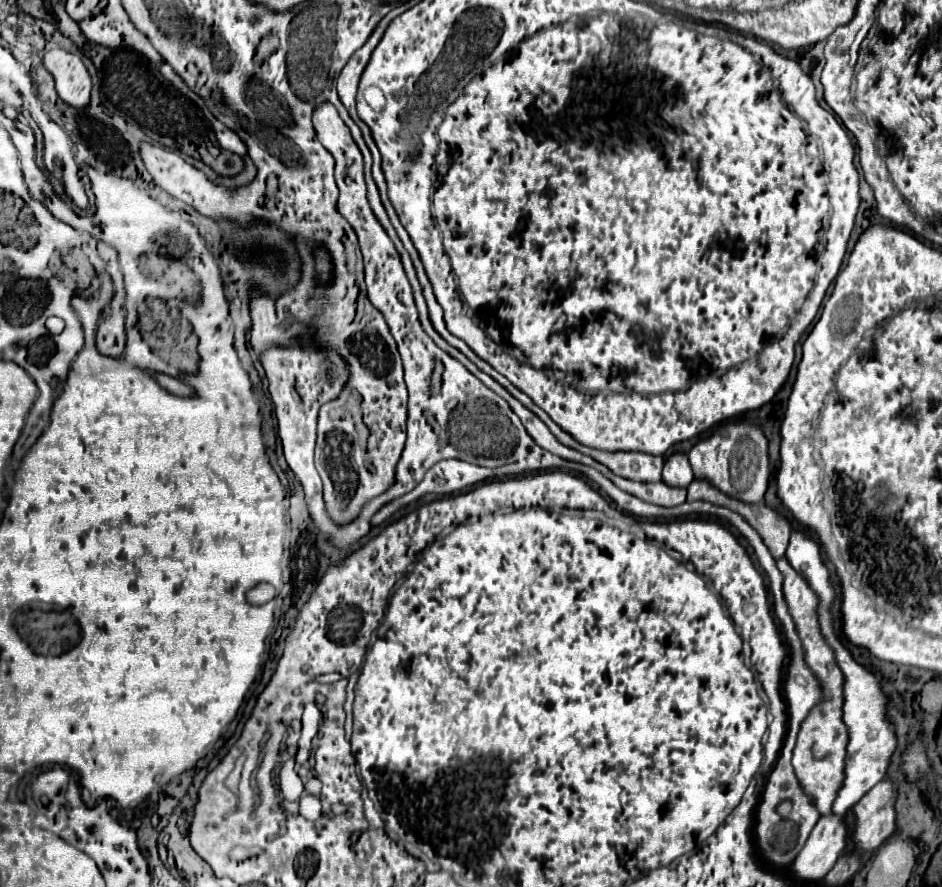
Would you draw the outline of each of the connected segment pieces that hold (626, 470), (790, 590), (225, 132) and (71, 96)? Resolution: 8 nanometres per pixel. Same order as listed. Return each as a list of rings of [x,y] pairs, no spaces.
[[[548,420],[548,428],[558,438],[558,442],[582,454],[592,456],[600,464],[608,466],[616,476],[622,476],[634,482],[660,482],[660,474],[664,466],[664,460],[660,456],[650,456],[642,452],[602,452],[602,450],[594,450],[594,448],[578,444],[570,434],[566,434],[552,420]]]
[[[780,558],[776,562],[776,566],[784,574],[784,586],[782,586],[784,600],[788,602],[788,614],[792,614],[792,620],[796,622],[796,632],[800,634],[800,642],[804,646],[804,660],[806,660],[808,668],[812,670],[812,674],[816,674],[816,678],[820,678],[820,684],[822,684],[822,702],[818,702],[818,706],[814,706],[810,710],[808,718],[804,718],[804,722],[800,724],[798,740],[796,740],[796,746],[792,752],[792,766],[794,766],[794,774],[796,774],[804,794],[808,794],[812,798],[820,816],[824,816],[824,814],[830,814],[832,802],[842,786],[842,780],[844,780],[844,758],[846,758],[846,744],[848,744],[848,732],[842,722],[844,676],[834,662],[834,654],[832,654],[830,646],[824,642],[824,638],[820,634],[818,614],[816,614],[818,598],[814,596],[814,592],[806,584],[806,580],[800,578],[800,574],[796,574],[796,570],[792,570],[792,566],[788,566],[786,558]]]
[[[220,126],[218,128],[218,142],[220,142],[220,148],[226,148],[226,150],[236,152],[240,156],[246,156],[248,154],[242,138],[238,138],[238,134],[234,130],[228,130],[226,126]]]
[[[62,48],[50,50],[44,56],[44,66],[54,76],[58,96],[76,108],[84,108],[90,102],[90,74],[78,54],[66,52]]]

